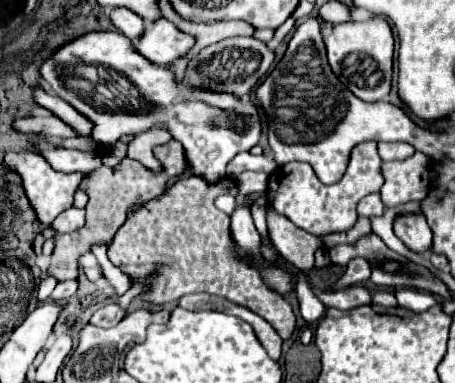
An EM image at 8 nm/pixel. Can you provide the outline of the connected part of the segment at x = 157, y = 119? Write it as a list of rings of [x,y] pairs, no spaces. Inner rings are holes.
[[[91,32],[65,44],[41,66],[41,74],[59,98],[93,122],[93,140],[115,144],[123,136],[165,128],[183,144],[193,174],[209,184],[225,176],[225,166],[237,152],[251,150],[261,138],[261,116],[251,98],[241,100],[235,94],[217,94],[189,86],[183,80],[177,82],[173,70],[149,62],[121,32]],[[91,68],[97,72],[95,80],[83,76],[83,70],[93,74]],[[209,102],[233,102],[233,112]]]

